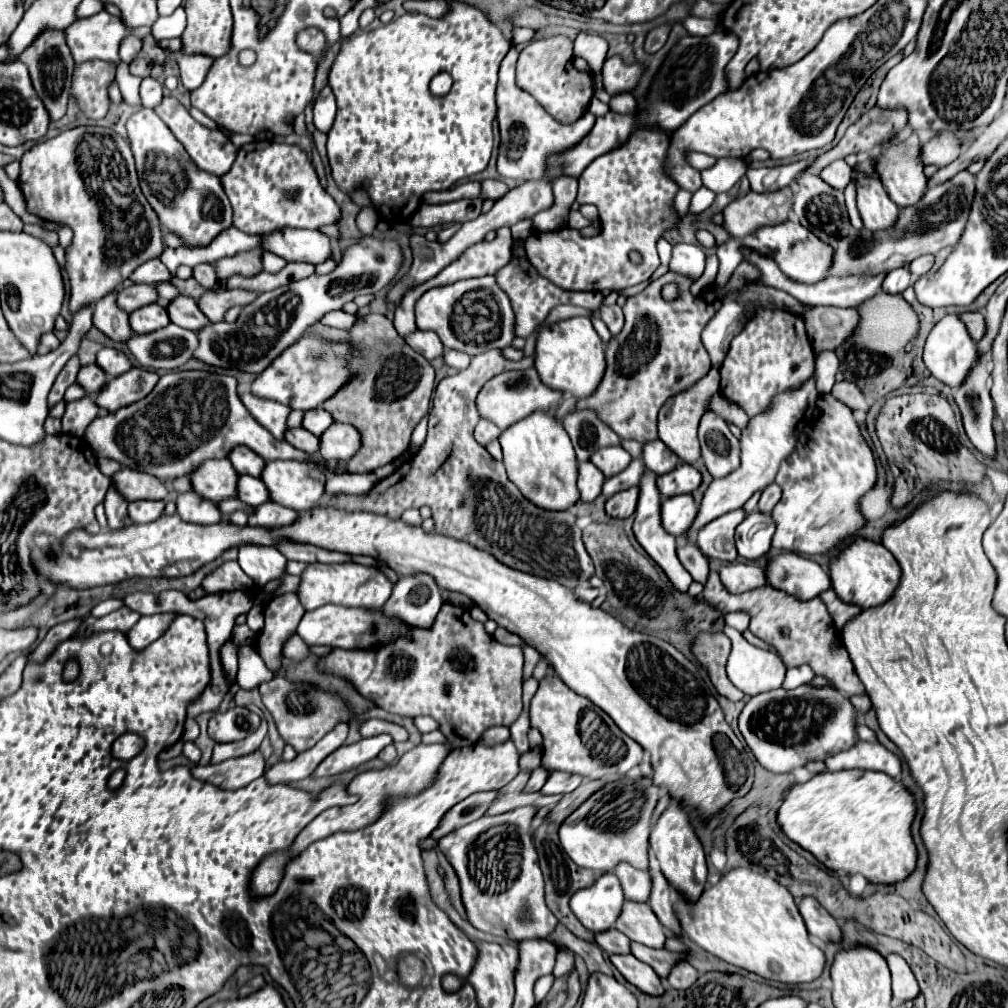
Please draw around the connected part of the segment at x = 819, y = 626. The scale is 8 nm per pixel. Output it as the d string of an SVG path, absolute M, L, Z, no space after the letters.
M710 571L708 583L702 591L704 599L710 601L716 609L722 613L730 611L746 611L750 615L750 631L768 641L782 657L786 667L798 667L798 665L810 665L816 675L828 677L846 697L864 693L864 687L854 671L854 665L840 641L838 629L832 623L832 617L826 611L826 605L820 599L800 601L794 595L782 593L770 585L762 585L758 589L732 595L724 589L720 579L716 579L716 571Z

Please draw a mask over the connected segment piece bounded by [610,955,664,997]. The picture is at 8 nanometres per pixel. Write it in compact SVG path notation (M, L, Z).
M610 955L612 965L622 973L622 977L632 983L634 987L638 987L642 993L646 995L662 995L664 987L660 977L654 973L652 967L648 967L646 963L638 961L634 955Z

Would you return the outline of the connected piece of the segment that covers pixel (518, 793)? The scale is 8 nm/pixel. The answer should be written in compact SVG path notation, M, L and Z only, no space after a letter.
M520 771L518 777L514 781L510 781L498 793L498 797L492 801L490 811L486 811L486 815L498 815L498 813L506 813L516 807L522 807L522 805L532 805L532 797L526 797L526 793L524 793L526 781L528 781L528 773Z

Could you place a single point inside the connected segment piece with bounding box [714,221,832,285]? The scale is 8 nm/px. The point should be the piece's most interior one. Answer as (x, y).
(803, 257)

